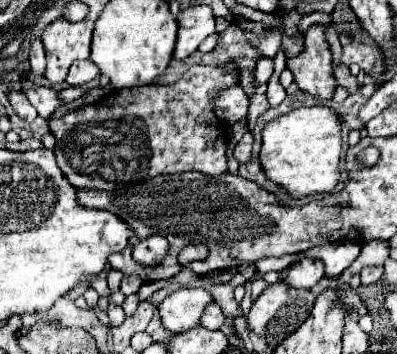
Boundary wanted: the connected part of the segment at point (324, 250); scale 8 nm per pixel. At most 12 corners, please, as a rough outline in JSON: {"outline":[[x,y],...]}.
{"outline":[[338,241],[299,254],[322,259],[326,275],[346,271],[360,243]]}

